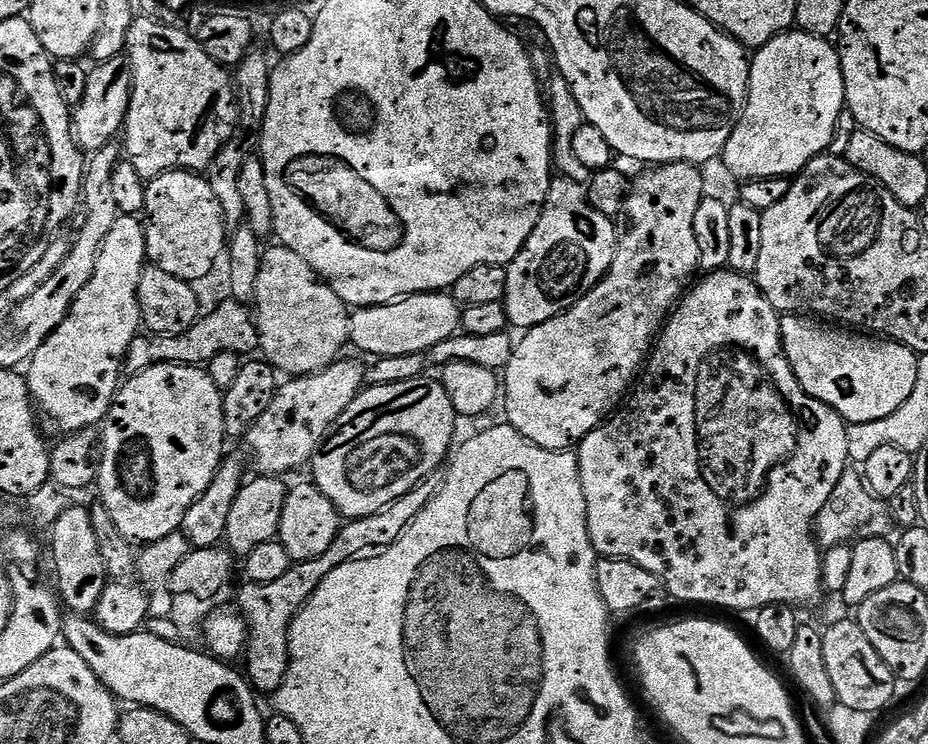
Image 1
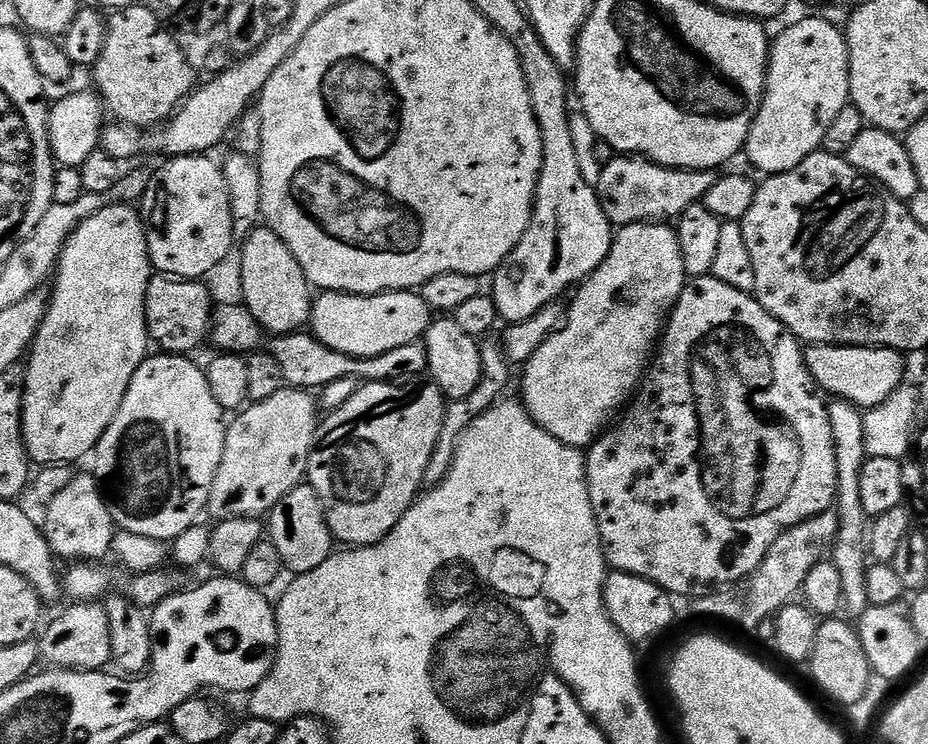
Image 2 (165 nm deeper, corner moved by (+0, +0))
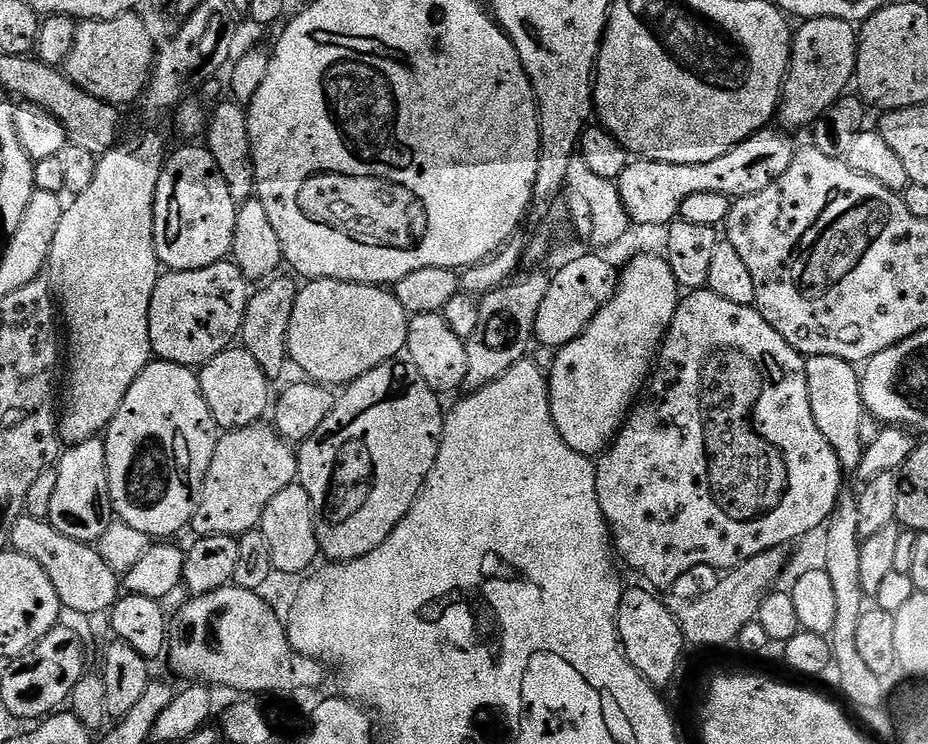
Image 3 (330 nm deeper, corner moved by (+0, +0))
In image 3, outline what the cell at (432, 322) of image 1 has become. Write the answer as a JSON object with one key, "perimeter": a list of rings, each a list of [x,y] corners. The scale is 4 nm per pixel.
{"perimeter":[[[313,280],[305,283],[296,293],[294,302],[294,314],[290,318],[290,330],[288,331],[288,355],[293,365],[297,364],[305,372],[309,381],[325,386],[347,386],[358,379],[362,374],[374,370],[374,366],[384,364],[388,360],[395,360],[405,351],[408,343],[408,311],[398,302],[398,298],[383,287],[374,284],[351,284],[345,280]]]}

